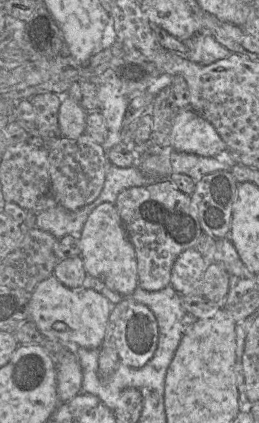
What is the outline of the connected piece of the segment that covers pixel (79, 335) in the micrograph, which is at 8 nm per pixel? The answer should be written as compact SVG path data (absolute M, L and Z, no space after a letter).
M53 274L34 288L30 295L29 319L44 337L63 344L99 349L113 305L104 295L91 288L68 288Z

